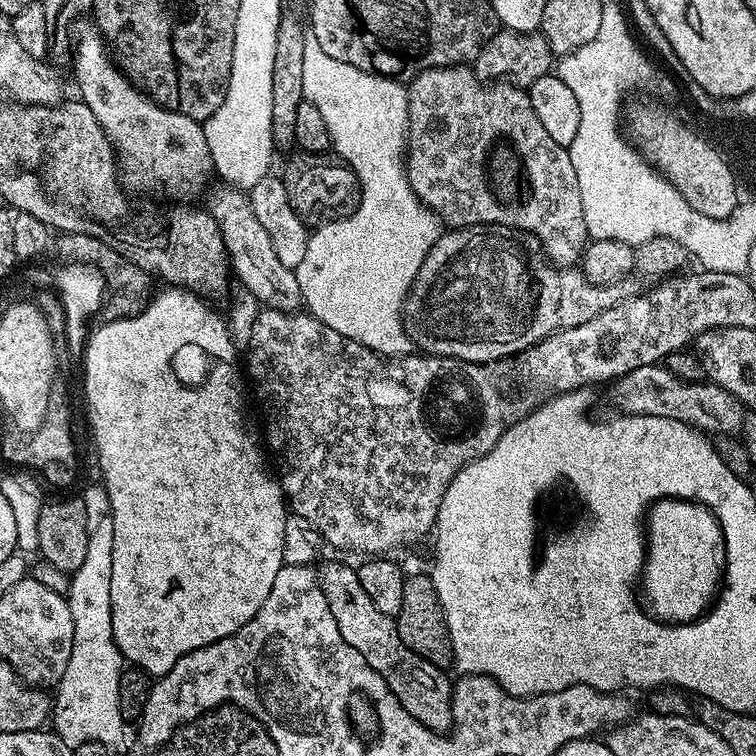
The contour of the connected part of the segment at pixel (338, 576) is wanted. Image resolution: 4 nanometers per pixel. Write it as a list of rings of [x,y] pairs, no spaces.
[[[328,564],[318,572],[320,588],[323,590],[326,602],[334,616],[342,638],[384,681],[392,684],[400,698],[415,713],[414,719],[427,728],[447,731],[454,722],[452,715],[453,681],[448,681],[449,673],[426,662],[402,638],[396,629],[396,621],[391,616],[382,614],[374,602],[362,590],[362,582],[358,582],[358,574],[353,565]]]

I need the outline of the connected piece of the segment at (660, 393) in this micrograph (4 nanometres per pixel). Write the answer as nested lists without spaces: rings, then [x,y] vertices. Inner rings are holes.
[[[663,363],[638,366],[638,370],[630,370],[630,374],[620,377],[611,388],[613,398],[620,400],[619,411],[626,416],[657,416],[677,420],[701,433],[716,436],[732,436],[744,427],[746,409],[738,398],[711,382],[682,382],[674,378]]]

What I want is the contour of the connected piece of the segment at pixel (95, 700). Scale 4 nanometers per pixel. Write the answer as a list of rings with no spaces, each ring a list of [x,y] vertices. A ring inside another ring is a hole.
[[[111,515],[88,535],[86,555],[82,566],[71,573],[66,599],[74,621],[74,643],[70,662],[60,681],[53,701],[53,731],[68,748],[73,750],[83,744],[106,745],[114,752],[126,746],[126,722],[120,706],[120,676],[124,659],[113,636],[110,610],[110,562],[113,561],[114,522]]]

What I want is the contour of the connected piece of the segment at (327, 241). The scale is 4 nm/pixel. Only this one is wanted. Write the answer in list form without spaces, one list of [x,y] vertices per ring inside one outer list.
[[[308,38],[304,41],[304,99],[309,104],[318,106],[318,111],[322,114],[322,119],[326,121],[326,130],[330,130],[330,138],[332,139],[332,148],[337,152],[339,159],[352,169],[352,172],[359,180],[360,198],[356,205],[356,210],[349,216],[341,216],[338,220],[330,220],[321,223],[321,228],[311,233],[310,243],[306,250],[306,258],[302,258],[302,262],[294,270],[298,278],[298,286],[300,287],[300,299],[303,307],[316,320],[321,320],[326,326],[330,326],[330,330],[338,330],[338,334],[342,334],[351,340],[357,340],[362,346],[366,346],[372,352],[383,353],[385,357],[392,358],[397,356],[409,355],[414,348],[412,340],[405,332],[403,321],[403,310],[405,298],[408,296],[409,290],[412,288],[413,279],[417,276],[418,270],[421,269],[422,262],[425,261],[426,254],[433,248],[434,242],[437,241],[442,234],[442,222],[436,213],[431,209],[425,209],[420,200],[413,192],[413,188],[409,184],[407,171],[405,170],[407,134],[409,124],[409,104],[407,87],[399,80],[393,77],[384,77],[375,72],[366,72],[358,70],[357,67],[350,66],[346,62],[342,62],[338,58],[330,58],[330,54],[326,54],[326,50],[322,50],[322,46],[318,46],[318,42]]]

